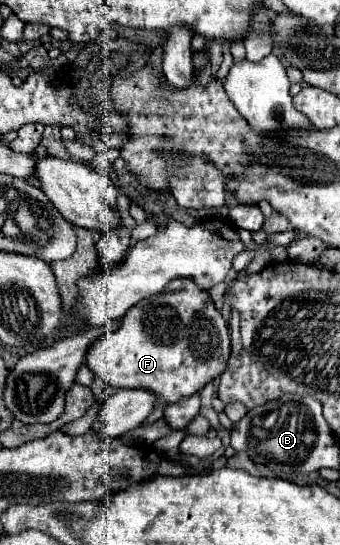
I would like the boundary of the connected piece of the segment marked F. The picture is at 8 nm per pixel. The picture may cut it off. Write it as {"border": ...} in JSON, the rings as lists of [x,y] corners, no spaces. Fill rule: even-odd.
{"border":[[[184,281],[182,291],[160,293],[158,297],[152,297],[152,301],[142,301],[130,309],[118,331],[106,333],[90,345],[86,365],[114,389],[146,389],[156,395],[158,403],[170,405],[196,395],[206,383],[220,377],[228,357],[230,333],[222,313],[214,307],[206,291]],[[162,307],[174,317],[156,319],[154,311],[160,309],[162,313]]]}

